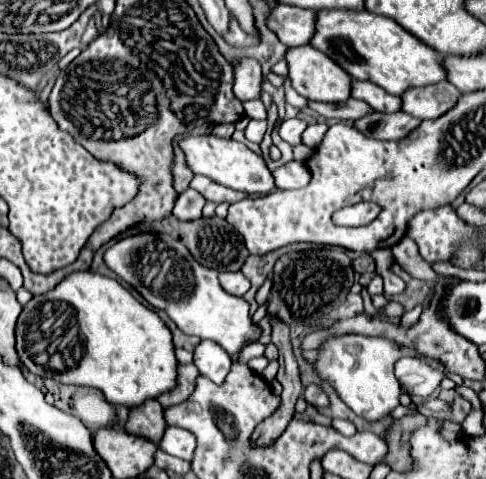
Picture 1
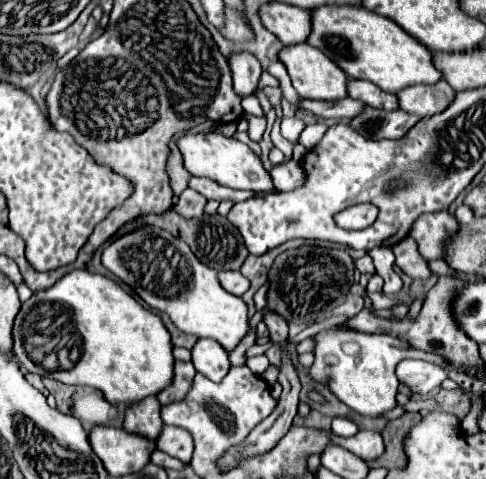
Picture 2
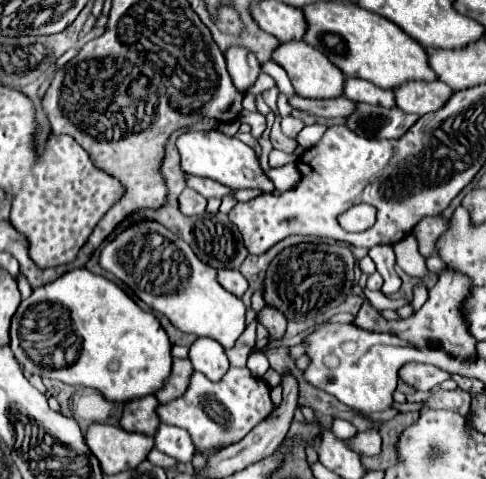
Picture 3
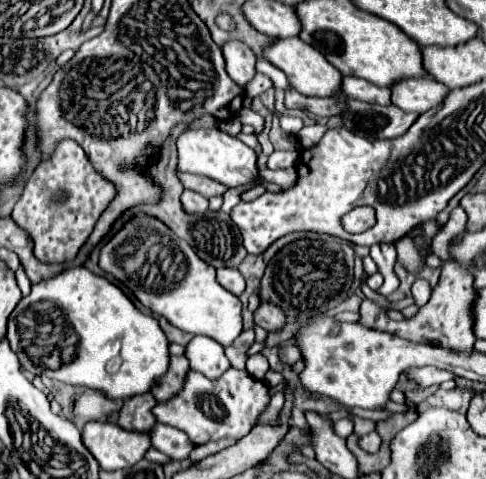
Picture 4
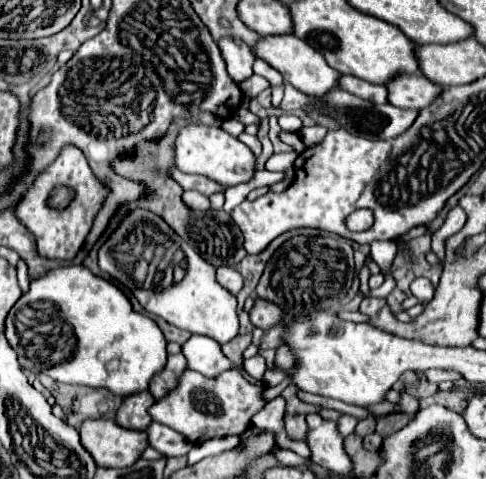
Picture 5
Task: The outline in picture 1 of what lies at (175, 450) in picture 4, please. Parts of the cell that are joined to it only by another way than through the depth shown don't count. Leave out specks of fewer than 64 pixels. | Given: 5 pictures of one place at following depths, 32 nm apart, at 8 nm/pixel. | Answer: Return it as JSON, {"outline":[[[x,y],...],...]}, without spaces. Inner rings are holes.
{"outline":[[[168,426],[164,430],[164,436],[162,436],[158,448],[168,452],[170,456],[180,458],[180,460],[192,460],[194,450],[196,450],[194,442],[196,442],[196,438],[188,430],[182,430],[182,428],[176,428],[176,426]]]}

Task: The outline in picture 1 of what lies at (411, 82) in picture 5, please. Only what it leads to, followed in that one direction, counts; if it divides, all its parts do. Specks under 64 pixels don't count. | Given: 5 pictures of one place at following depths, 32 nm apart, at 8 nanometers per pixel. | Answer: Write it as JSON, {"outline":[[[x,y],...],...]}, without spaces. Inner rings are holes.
{"outline":[[[448,80],[432,84],[432,86],[420,86],[420,88],[408,88],[408,92],[404,92],[402,98],[402,110],[426,120],[426,118],[434,118],[434,116],[442,116],[444,112],[448,112],[448,108],[452,108],[452,104],[456,104],[460,92],[456,92],[456,88],[452,88],[452,84],[448,84]]]}

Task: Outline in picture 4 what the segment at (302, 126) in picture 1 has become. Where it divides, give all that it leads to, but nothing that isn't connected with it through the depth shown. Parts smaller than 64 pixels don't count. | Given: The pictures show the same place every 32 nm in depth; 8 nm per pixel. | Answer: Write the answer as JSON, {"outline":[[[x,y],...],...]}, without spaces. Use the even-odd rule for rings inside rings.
{"outline":[[[280,116],[280,126],[282,126],[282,130],[286,132],[286,134],[290,134],[290,136],[296,136],[300,130],[302,130],[302,120],[300,118],[296,118],[296,116]]]}

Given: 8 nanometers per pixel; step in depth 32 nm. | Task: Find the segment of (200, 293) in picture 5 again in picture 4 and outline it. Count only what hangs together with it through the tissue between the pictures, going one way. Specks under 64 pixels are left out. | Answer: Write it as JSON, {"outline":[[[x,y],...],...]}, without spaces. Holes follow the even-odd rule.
{"outline":[[[136,214],[112,236],[100,250],[100,268],[120,280],[126,288],[130,288],[132,294],[142,302],[142,306],[146,306],[152,314],[164,316],[172,326],[184,332],[214,338],[222,346],[232,344],[234,338],[242,332],[242,304],[238,296],[218,284],[214,266],[198,258],[188,242],[180,240],[166,224],[152,216]]]}

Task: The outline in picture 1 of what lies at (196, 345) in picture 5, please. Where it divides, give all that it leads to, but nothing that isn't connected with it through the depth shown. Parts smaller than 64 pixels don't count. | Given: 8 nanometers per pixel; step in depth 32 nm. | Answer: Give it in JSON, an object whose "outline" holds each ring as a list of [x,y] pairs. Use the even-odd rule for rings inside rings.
{"outline":[[[202,340],[194,350],[194,366],[214,384],[222,384],[226,374],[230,372],[232,360],[216,342]]]}

